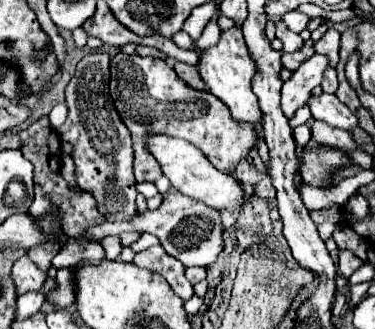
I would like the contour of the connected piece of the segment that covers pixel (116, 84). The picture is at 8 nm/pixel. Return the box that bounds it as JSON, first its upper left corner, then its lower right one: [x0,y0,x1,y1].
[110,53,256,184]

